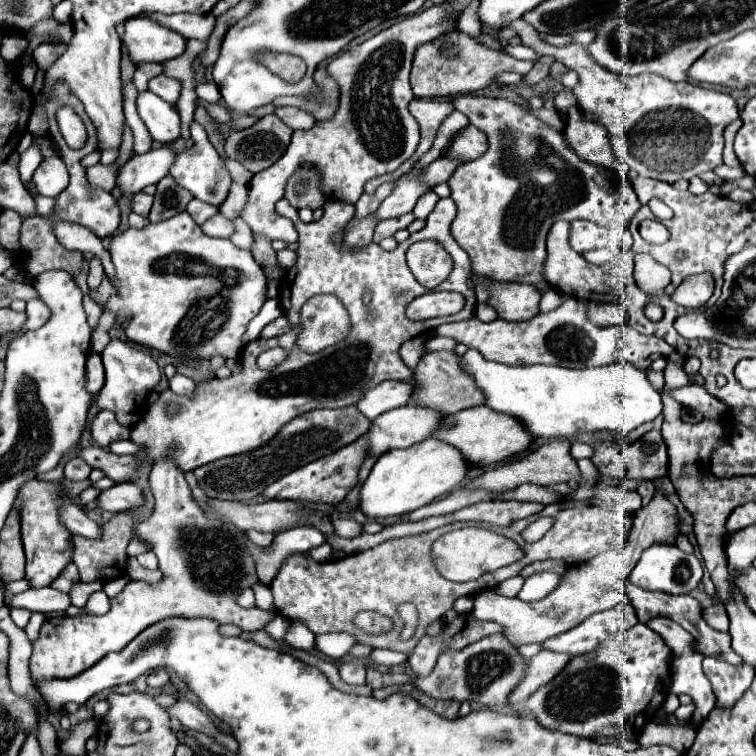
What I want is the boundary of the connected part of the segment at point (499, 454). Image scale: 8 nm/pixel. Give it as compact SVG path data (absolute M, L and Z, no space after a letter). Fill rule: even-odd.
M475 406L445 416L445 420L441 420L437 428L437 434L433 434L433 438L457 446L463 452L463 456L469 458L467 462L471 462L473 466L489 466L489 464L503 462L505 458L511 458L527 450L533 440L525 432L525 426L519 420L513 420L513 416L501 416L501 412L493 412L487 406Z

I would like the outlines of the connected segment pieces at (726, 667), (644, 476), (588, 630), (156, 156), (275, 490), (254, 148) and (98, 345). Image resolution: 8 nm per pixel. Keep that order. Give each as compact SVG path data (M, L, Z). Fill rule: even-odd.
M705 658L703 672L713 686L713 692L717 696L715 706L719 708L731 708L751 686L755 676L753 668L749 668L749 664L745 662L739 666L733 666L717 658Z
M651 430L647 432L639 442L621 448L617 444L609 444L609 442L599 442L595 444L595 456L591 458L591 462L597 466L597 470L603 476L613 476L613 478L635 478L635 480L657 480L667 476L667 466L669 466L669 456L667 456L667 446L663 442L661 432Z
M623 602L617 604L617 608L589 616L589 620L585 620L581 626L573 628L571 632L545 640L543 648L573 654L573 656L593 652L599 644L617 636L617 632L625 632L633 628L637 622L639 620L633 604Z
M159 146L141 156L133 156L117 174L117 186L123 194L137 194L149 184L157 184L169 174L177 152L169 146Z
M361 436L355 442L343 446L343 448L339 448L339 450L335 450L335 452L331 452L331 454L327 454L327 456L323 456L303 468L297 468L297 470L285 474L277 482L273 482L269 488L265 488L263 494L267 498L277 498L277 500L323 502L323 504L329 502L329 506L333 506L333 504L341 502L351 488L357 486L359 468L365 462L365 458L367 458L367 440L365 440L365 436Z
M275 114L263 116L255 126L237 130L227 138L225 152L249 172L261 172L275 164L287 150L293 130Z
M105 312L105 314L101 316L97 328L91 332L91 348L93 348L95 352L101 354L101 352L105 350L109 338L111 338L111 336L109 336L109 330L111 330L113 322L115 322L115 316L109 314L109 312Z

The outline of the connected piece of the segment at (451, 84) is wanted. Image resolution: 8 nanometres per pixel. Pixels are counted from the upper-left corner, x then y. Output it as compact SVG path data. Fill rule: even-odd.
M453 30L449 32L449 40L453 38L453 44L457 44L457 52L453 56L441 56L435 60L435 54L445 52L445 40L431 40L429 44L419 44L417 52L413 56L413 68L411 68L411 88L417 98L455 98L459 94L471 94L475 90L487 88L493 84L493 78L501 72L517 72L525 76L531 68L531 60L517 60L511 58L505 52L491 50L471 36Z

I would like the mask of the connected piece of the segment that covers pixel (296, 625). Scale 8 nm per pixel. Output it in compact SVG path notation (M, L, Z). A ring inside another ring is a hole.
M291 620L289 622L289 628L287 628L287 634L285 634L285 642L291 646L291 648L299 648L299 650L311 650L313 648L313 640L315 640L315 634L299 620Z

